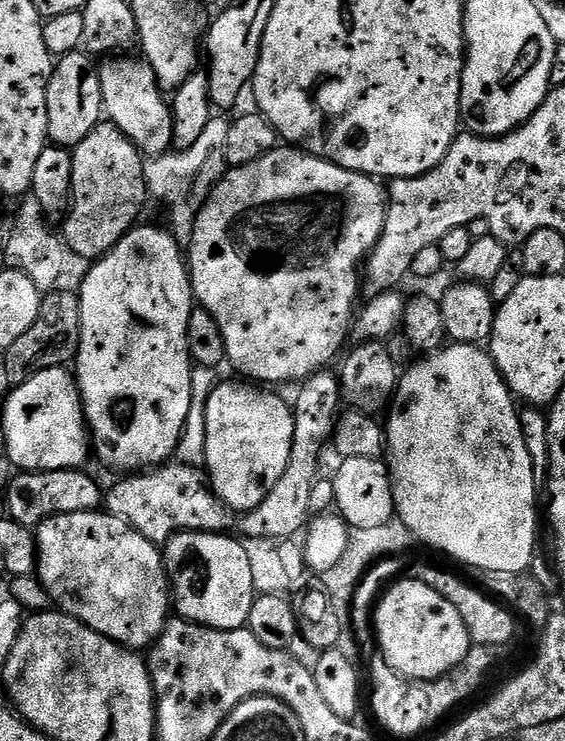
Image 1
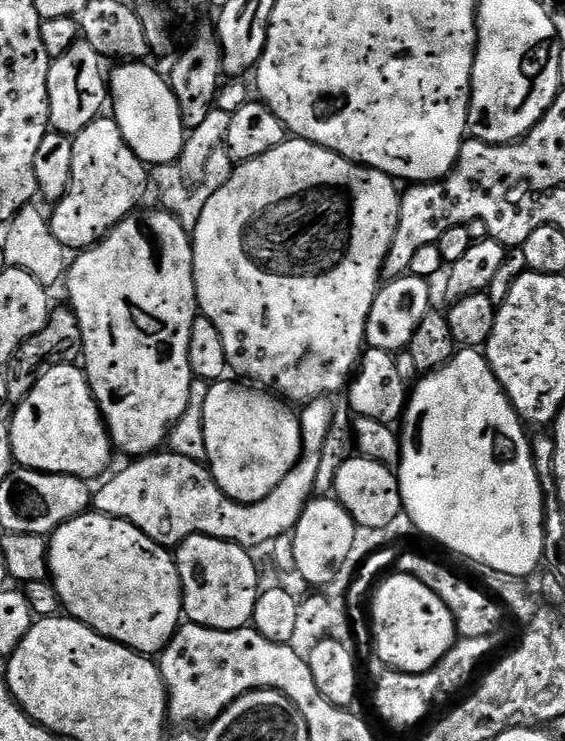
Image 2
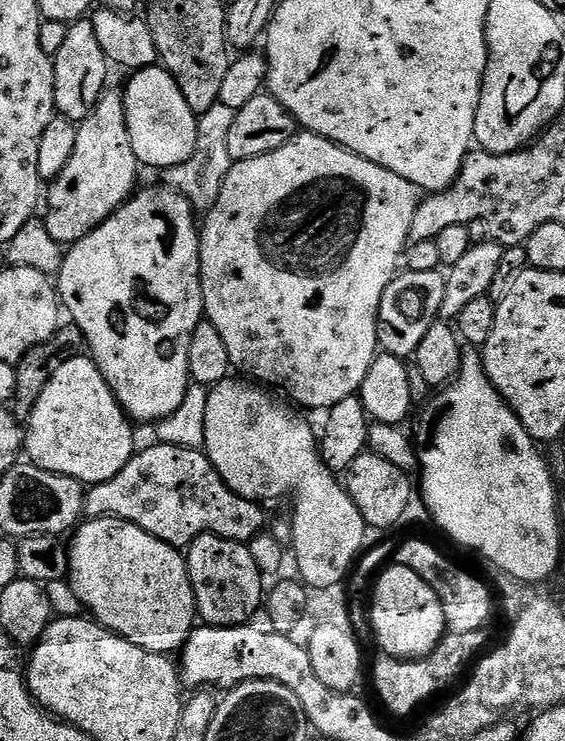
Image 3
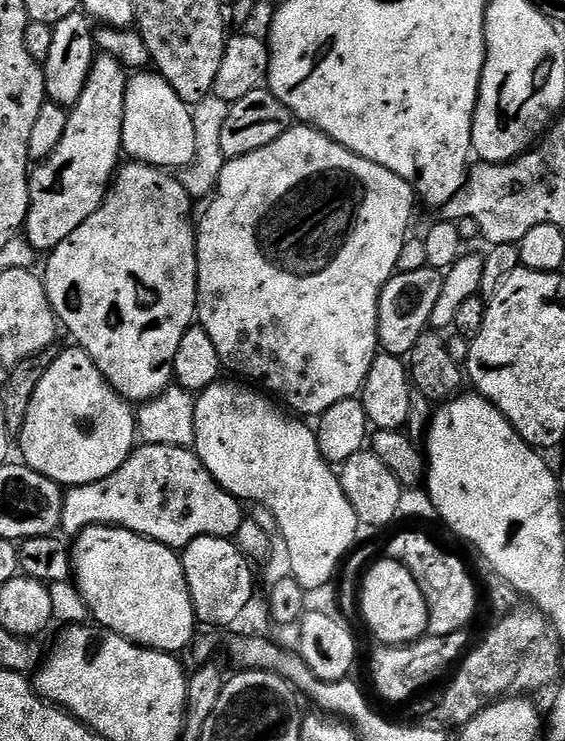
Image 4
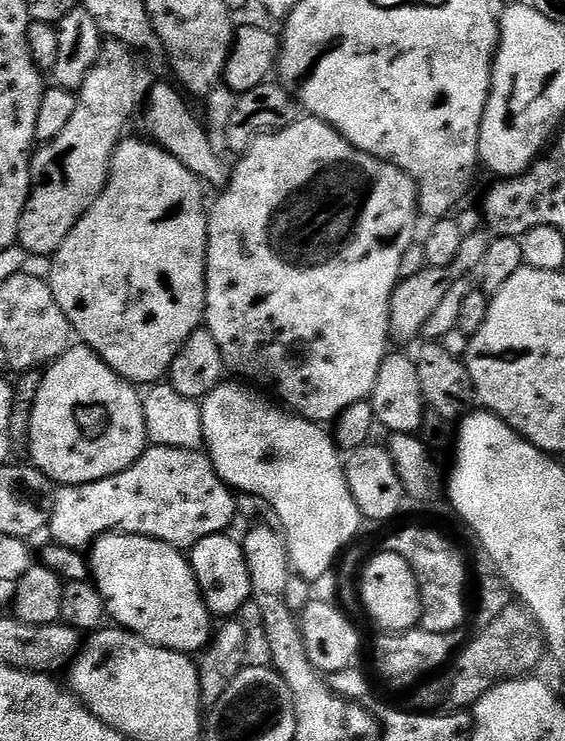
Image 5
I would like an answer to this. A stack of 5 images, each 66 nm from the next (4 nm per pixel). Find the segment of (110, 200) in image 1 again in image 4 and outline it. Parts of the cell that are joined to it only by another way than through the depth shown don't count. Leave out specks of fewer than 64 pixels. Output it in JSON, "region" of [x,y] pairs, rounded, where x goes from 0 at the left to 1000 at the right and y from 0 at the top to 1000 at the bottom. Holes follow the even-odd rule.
{"region":[[[193,73],[175,74],[163,88],[163,99],[156,103],[156,115],[145,132],[133,136],[131,144],[120,151],[120,170],[113,177],[110,192],[97,204],[80,209],[71,223],[65,220],[53,232],[57,266],[46,304],[46,324],[64,336],[65,341],[83,343],[104,332],[152,294],[159,294],[189,270],[193,258],[214,225],[218,194],[218,162],[223,148],[223,132],[228,113],[228,99]]]}

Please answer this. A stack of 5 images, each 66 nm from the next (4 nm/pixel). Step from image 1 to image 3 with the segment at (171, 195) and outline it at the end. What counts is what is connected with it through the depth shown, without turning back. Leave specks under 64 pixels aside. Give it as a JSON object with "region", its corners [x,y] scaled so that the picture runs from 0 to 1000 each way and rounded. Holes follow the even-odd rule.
{"region":[[[389,139],[372,143],[372,148],[352,152],[349,196],[343,197],[336,213],[319,223],[288,228],[288,247],[333,269],[349,287],[365,289],[382,277],[400,235],[414,220],[407,213],[407,197],[400,197],[400,190],[407,186],[407,170],[414,170],[416,158],[418,148]]]}

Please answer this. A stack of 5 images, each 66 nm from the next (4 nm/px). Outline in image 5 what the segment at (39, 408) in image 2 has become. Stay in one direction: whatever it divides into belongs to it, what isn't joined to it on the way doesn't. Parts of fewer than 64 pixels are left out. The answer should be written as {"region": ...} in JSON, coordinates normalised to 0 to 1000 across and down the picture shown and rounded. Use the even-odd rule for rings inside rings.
{"region":[[[147,462],[136,463],[104,486],[83,493],[64,540],[57,544],[48,596],[57,609],[55,625],[94,655],[133,656],[195,645],[230,630],[265,603],[250,525],[218,513],[165,470]]]}

